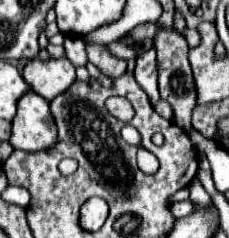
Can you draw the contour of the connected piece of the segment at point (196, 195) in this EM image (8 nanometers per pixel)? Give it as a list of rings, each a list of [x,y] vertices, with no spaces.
[[[193,179],[193,183],[189,185],[189,191],[191,191],[191,197],[189,201],[195,205],[195,211],[203,209],[203,207],[211,207],[211,195],[203,189],[203,185],[199,183],[199,179]]]

